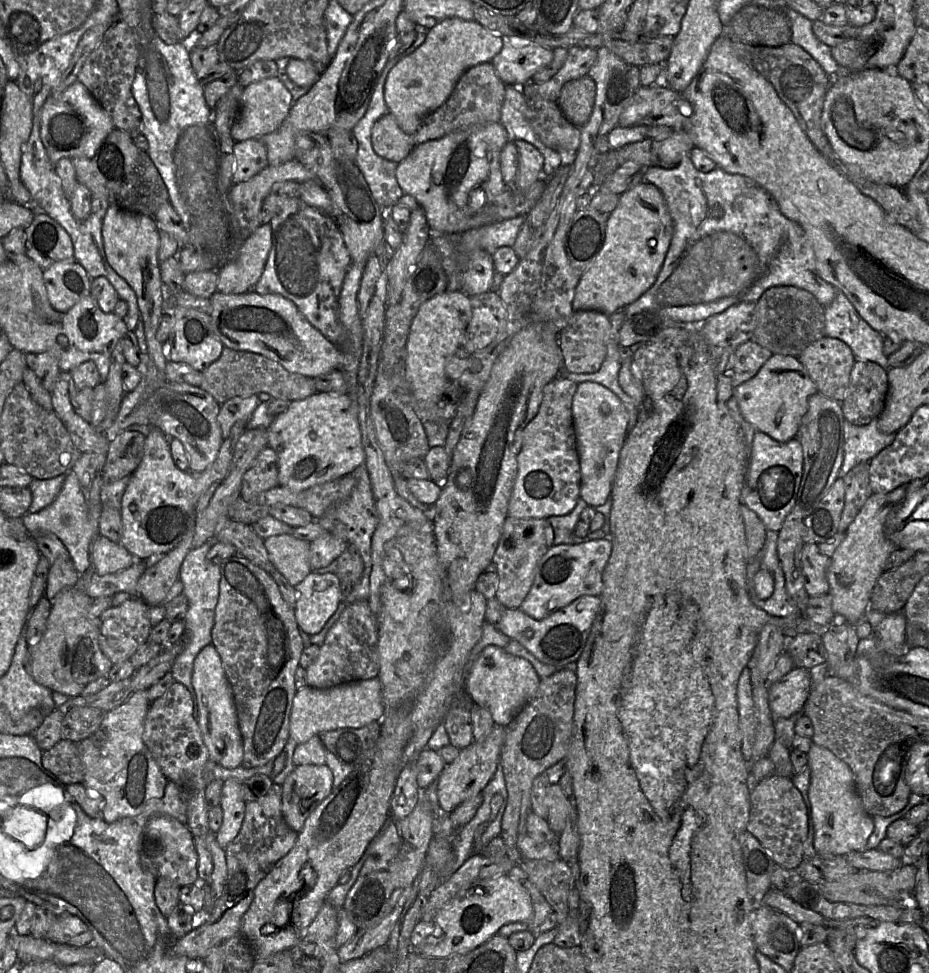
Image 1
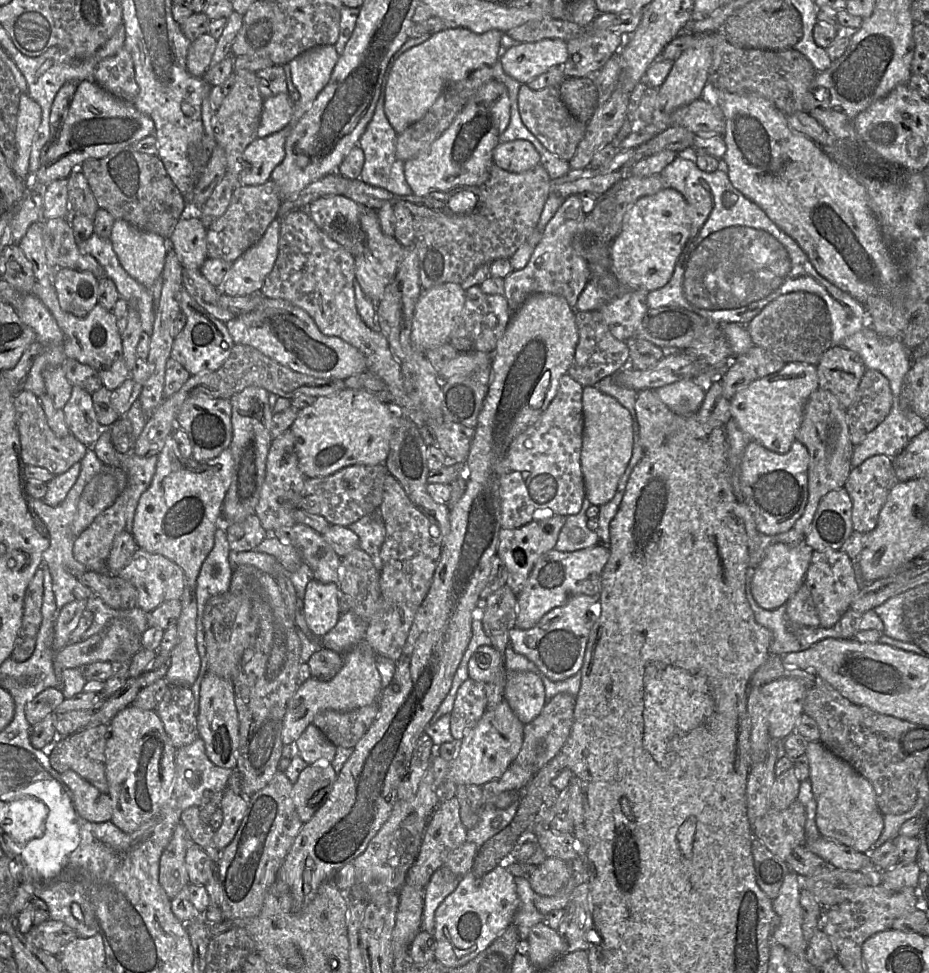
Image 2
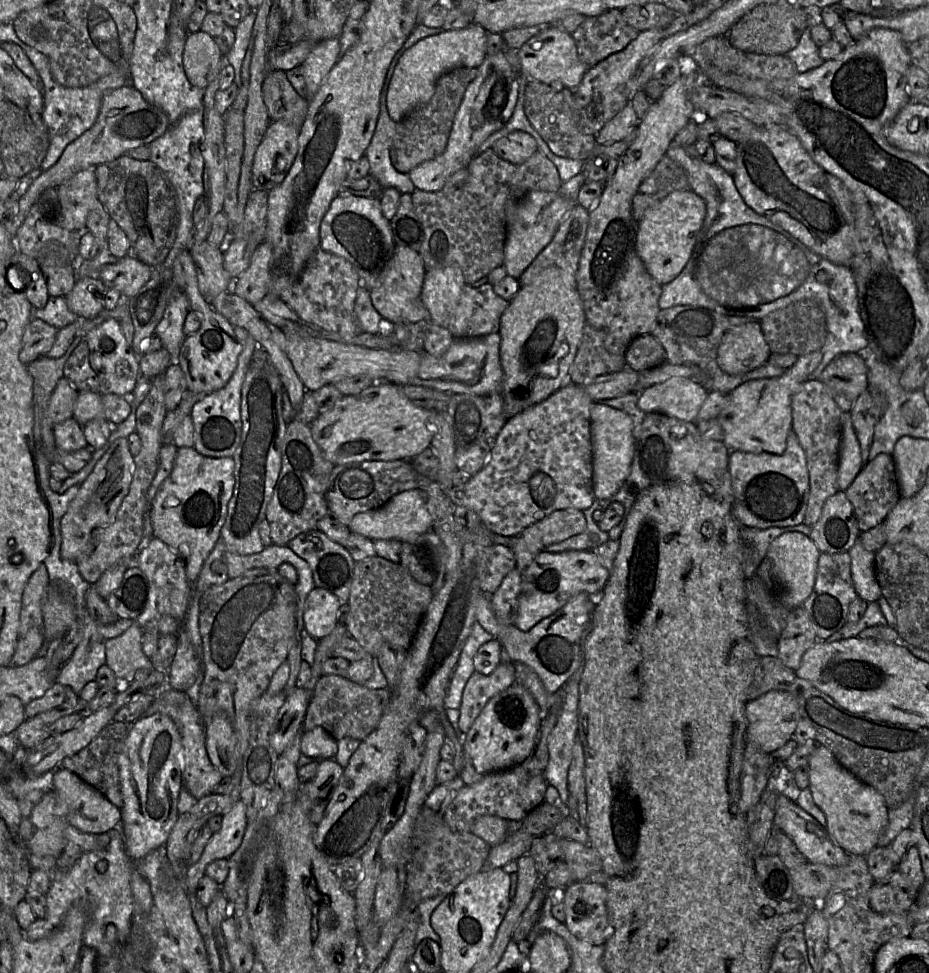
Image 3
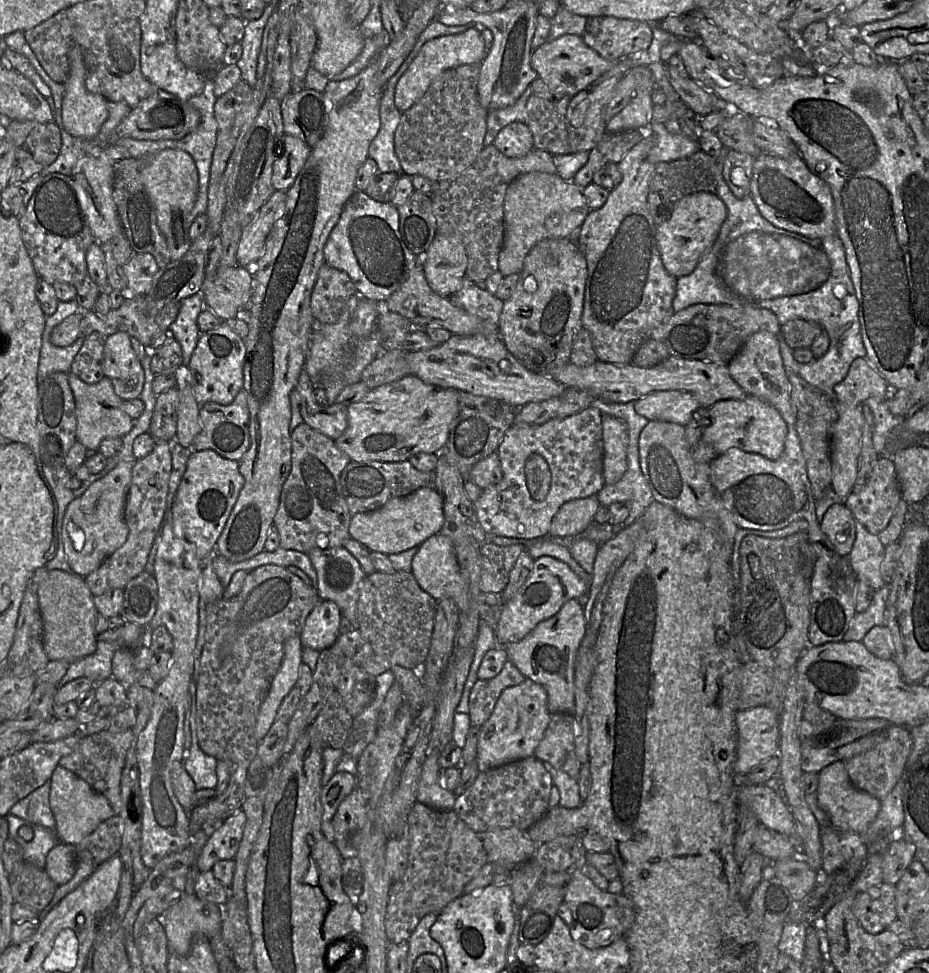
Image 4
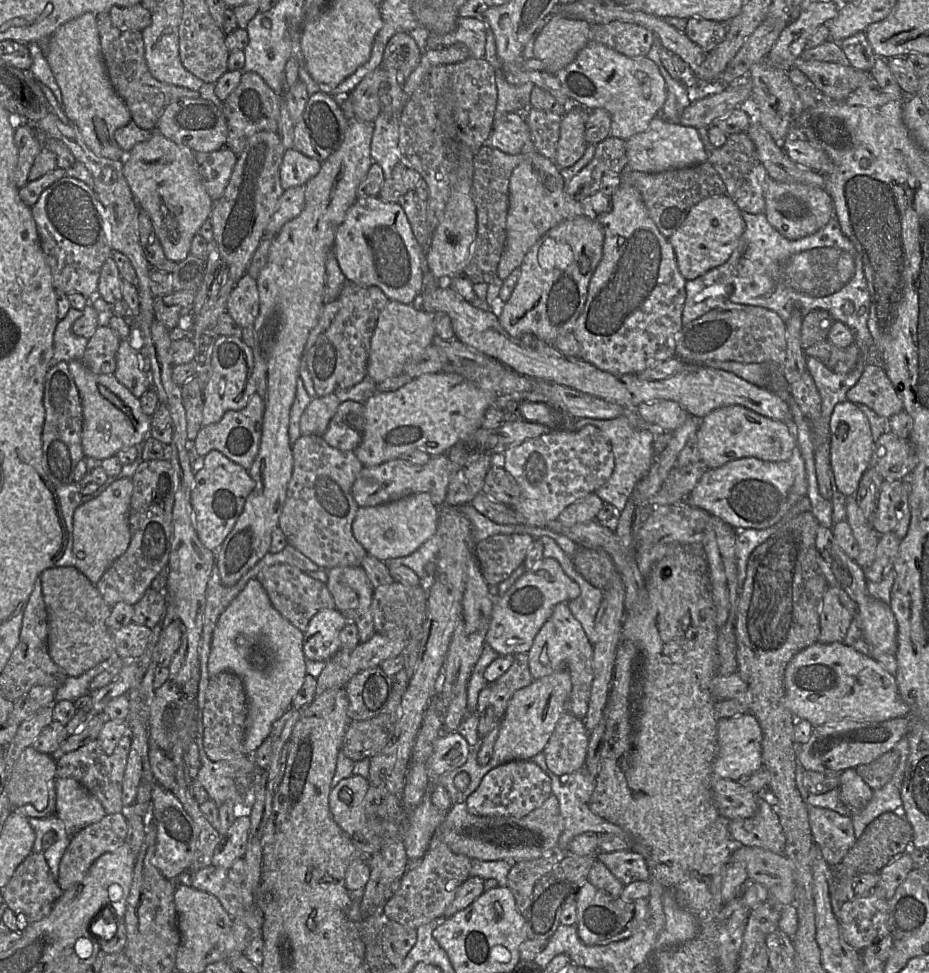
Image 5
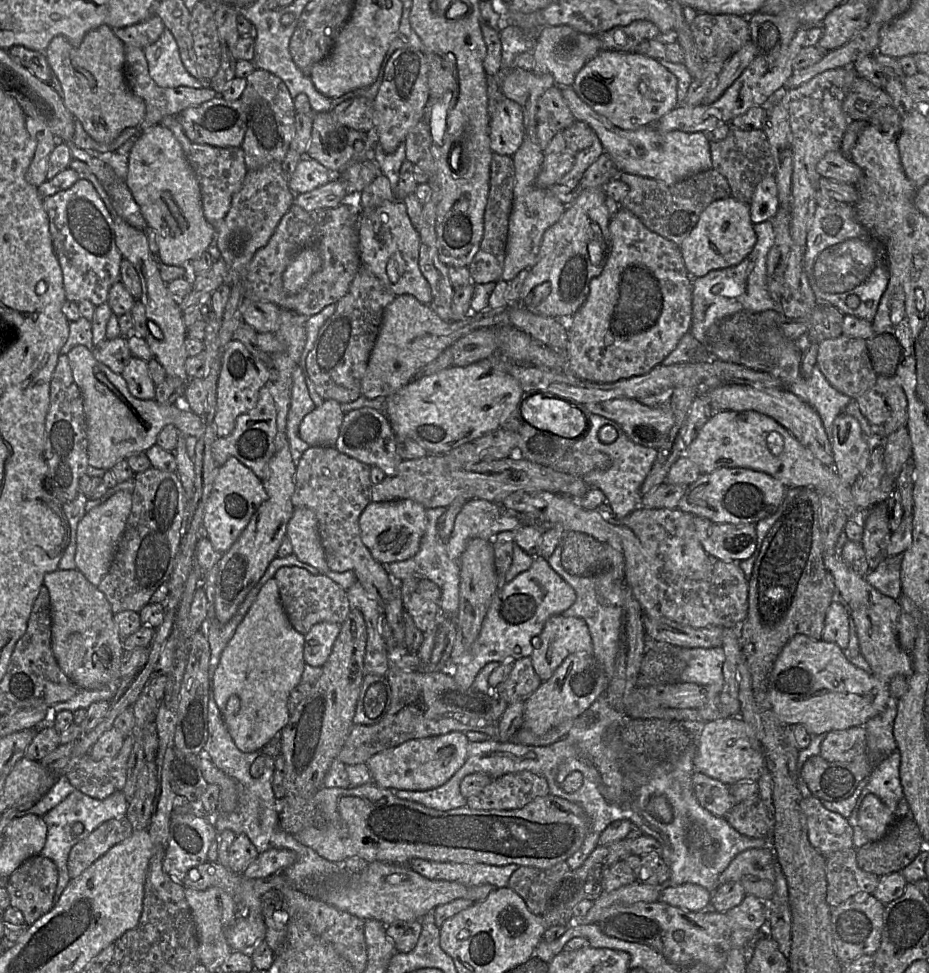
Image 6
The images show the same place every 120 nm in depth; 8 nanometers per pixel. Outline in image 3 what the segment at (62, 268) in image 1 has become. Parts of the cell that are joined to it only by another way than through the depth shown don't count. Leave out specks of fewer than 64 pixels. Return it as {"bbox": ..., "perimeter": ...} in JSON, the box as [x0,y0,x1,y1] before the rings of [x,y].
{"bbox":[64,278,108,317],"perimeter":[[[97,278],[77,279],[73,289],[64,296],[68,308],[78,317],[94,317],[104,308],[108,287]]]}

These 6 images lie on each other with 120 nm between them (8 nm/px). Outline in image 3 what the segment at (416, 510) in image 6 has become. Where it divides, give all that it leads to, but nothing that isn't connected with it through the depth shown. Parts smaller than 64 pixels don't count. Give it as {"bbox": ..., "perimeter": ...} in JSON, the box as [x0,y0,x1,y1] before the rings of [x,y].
{"bbox":[347,488,433,545],"perimeter":[[[416,488],[394,495],[380,508],[356,514],[347,527],[370,540],[394,539],[417,545],[418,537],[432,530],[433,519],[426,505],[425,493]]]}

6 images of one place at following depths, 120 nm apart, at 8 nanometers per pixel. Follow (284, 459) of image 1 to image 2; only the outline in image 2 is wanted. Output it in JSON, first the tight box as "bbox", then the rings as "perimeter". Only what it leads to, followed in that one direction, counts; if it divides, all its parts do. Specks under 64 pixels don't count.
{"bbox":[290,389,404,478],"perimeter":[[[344,389],[328,396],[317,397],[315,402],[298,411],[290,427],[295,438],[299,468],[307,478],[325,477],[351,465],[383,464],[390,449],[394,431],[404,415],[391,403],[360,390]]]}

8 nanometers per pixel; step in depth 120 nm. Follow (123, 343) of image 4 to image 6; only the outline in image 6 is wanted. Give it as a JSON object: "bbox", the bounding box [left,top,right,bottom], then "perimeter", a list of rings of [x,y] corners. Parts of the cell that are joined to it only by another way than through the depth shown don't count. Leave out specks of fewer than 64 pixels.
{"bbox":[121,356,156,400],"perimeter":[[[132,356],[121,375],[134,397],[143,400],[155,399],[156,385],[149,374],[147,361]]]}

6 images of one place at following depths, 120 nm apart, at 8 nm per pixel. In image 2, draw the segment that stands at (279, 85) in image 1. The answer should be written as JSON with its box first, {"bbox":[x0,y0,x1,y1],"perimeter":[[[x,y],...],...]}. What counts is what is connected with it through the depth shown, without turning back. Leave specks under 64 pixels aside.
{"bbox":[257,93,294,138],"perimeter":[[[280,93],[263,100],[257,137],[263,138],[283,129],[290,121],[294,101],[289,93]]]}

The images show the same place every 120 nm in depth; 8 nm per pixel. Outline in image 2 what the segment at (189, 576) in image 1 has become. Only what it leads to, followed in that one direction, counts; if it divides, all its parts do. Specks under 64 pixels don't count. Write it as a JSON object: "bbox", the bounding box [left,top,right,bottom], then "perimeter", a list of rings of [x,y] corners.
{"bbox":[190,529,232,712],"perimeter":[[[217,529],[214,537],[214,546],[204,560],[196,587],[196,634],[195,641],[200,657],[200,671],[194,684],[190,687],[194,697],[194,712],[199,712],[201,682],[207,672],[207,656],[202,623],[206,602],[214,595],[229,590],[232,569],[229,562],[230,547],[225,529]]]}

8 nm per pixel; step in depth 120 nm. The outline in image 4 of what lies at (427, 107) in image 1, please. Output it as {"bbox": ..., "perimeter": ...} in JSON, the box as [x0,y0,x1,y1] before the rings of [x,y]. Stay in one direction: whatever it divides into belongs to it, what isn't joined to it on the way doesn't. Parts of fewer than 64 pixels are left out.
{"bbox":[394,26,485,112],"perimeter":[[[476,26],[459,34],[441,36],[427,41],[396,84],[394,96],[396,107],[400,112],[408,110],[424,95],[433,80],[443,71],[465,64],[481,64],[485,56],[485,43],[481,30]]]}

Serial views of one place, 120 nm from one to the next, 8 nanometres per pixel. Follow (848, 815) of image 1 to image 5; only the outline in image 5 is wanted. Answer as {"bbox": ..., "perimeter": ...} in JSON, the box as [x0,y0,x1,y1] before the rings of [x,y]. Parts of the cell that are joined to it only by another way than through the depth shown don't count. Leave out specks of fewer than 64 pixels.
{"bbox":[838,768,872,813],"perimeter":[[[854,768],[840,773],[838,787],[841,801],[848,807],[850,813],[862,810],[872,798],[872,789],[858,776]]]}

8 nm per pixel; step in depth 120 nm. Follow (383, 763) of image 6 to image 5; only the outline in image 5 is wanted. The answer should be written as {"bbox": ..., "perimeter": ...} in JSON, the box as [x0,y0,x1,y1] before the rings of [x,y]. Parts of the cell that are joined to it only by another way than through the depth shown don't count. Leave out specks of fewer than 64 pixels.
{"bbox":[427,731,470,777],"perimeter":[[[456,731],[439,735],[427,761],[429,776],[439,777],[459,768],[467,761],[469,753],[470,746]]]}

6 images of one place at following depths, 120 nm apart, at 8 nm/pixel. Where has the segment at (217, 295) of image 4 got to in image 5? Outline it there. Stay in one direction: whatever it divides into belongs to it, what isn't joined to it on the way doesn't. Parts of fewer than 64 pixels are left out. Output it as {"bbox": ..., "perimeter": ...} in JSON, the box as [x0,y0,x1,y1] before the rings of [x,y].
{"bbox":[226,273,259,327],"perimeter":[[[246,273],[235,283],[227,302],[226,313],[242,327],[253,326],[259,314],[257,280]]]}

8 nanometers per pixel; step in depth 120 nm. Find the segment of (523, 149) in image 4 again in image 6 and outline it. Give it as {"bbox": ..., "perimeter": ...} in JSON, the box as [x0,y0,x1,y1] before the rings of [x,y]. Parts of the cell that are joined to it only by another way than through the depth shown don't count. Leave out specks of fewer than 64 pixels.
{"bbox":[489,96,524,157],"perimeter":[[[503,96],[495,104],[489,136],[494,153],[513,157],[524,139],[523,114],[518,103]]]}

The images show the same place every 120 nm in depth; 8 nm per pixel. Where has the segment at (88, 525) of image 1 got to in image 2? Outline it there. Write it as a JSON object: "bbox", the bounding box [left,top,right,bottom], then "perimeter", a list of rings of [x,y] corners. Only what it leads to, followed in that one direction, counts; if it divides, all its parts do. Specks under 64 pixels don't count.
{"bbox":[34,448,104,609],"perimeter":[[[88,448],[86,455],[80,463],[81,470],[78,478],[67,493],[65,499],[57,505],[58,507],[50,509],[42,506],[39,502],[34,502],[34,507],[45,522],[50,536],[50,545],[43,553],[42,565],[46,565],[50,571],[52,577],[52,587],[58,609],[63,608],[65,605],[76,599],[73,595],[73,589],[75,585],[80,582],[81,574],[87,571],[87,568],[78,562],[73,555],[73,546],[77,536],[72,531],[72,525],[77,512],[77,505],[84,487],[95,475],[100,473],[102,467],[104,466],[93,448]]]}

